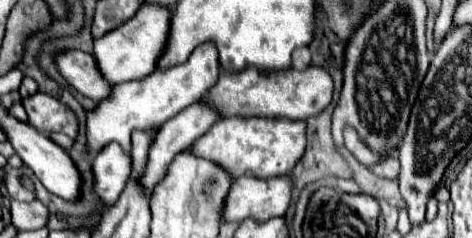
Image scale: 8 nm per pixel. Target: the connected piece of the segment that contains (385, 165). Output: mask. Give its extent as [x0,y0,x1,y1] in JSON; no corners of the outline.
[370,156,400,178]

